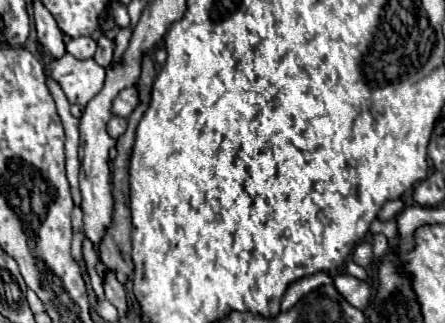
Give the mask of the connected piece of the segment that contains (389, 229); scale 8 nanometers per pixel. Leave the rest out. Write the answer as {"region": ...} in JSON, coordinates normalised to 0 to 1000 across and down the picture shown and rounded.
{"region":[[[845,675],[831,700],[831,715],[834,721],[838,721],[838,728],[858,721],[872,740],[890,737],[894,728],[892,693],[888,681],[858,687],[849,675]]]}

